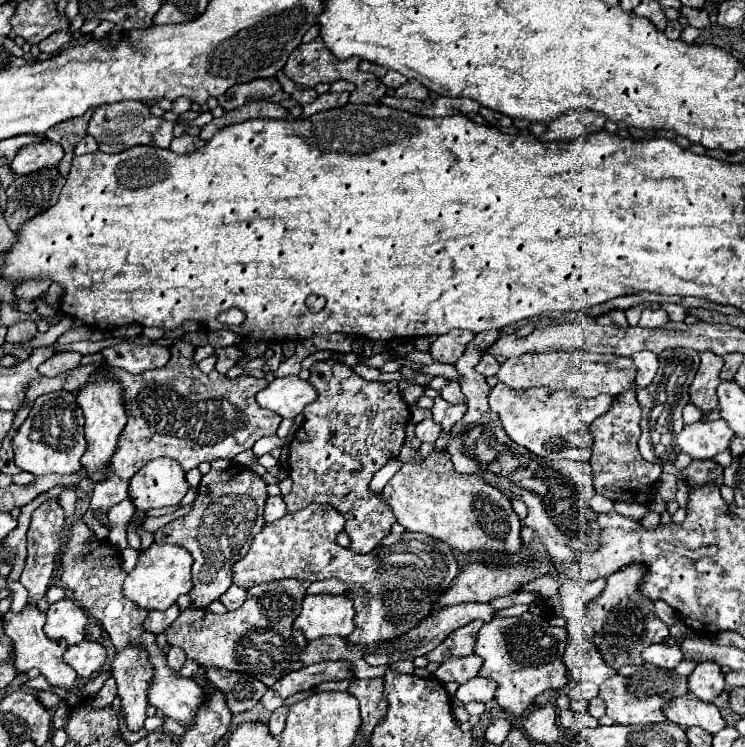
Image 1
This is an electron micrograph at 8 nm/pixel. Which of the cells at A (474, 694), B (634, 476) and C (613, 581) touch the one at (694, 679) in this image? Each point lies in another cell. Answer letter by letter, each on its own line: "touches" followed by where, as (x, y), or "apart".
A: apart
B: apart
C: apart

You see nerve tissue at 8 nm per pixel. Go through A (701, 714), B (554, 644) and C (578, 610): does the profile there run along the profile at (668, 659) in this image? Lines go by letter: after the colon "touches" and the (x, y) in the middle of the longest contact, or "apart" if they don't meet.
A: apart
B: apart
C: apart

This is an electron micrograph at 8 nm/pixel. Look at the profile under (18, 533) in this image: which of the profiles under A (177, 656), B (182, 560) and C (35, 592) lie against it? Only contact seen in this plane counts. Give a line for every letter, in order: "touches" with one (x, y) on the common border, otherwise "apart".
A: apart
B: apart
C: touches (27, 530)

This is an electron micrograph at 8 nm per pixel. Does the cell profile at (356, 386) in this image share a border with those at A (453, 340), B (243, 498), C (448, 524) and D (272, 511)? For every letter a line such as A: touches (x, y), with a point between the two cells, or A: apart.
A: apart
B: apart
C: touches (389, 506)
D: touches (284, 503)

